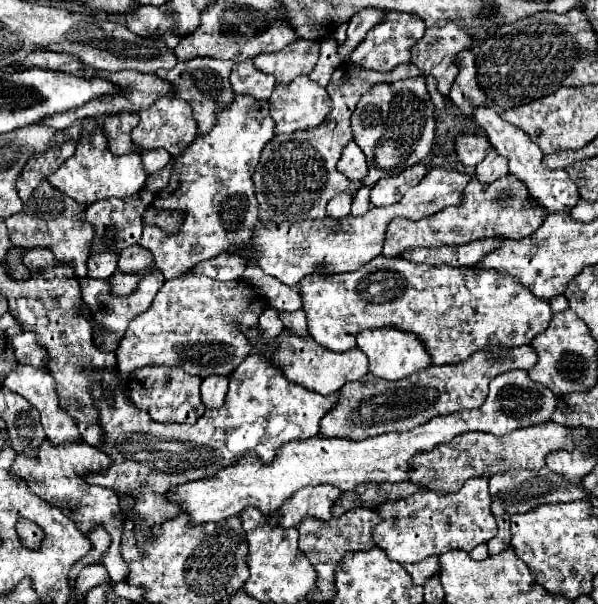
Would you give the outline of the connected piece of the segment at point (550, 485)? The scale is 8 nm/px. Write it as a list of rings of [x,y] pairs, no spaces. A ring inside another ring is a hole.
[[[544,466],[540,470],[506,470],[502,474],[494,474],[494,478],[490,478],[490,496],[492,496],[492,514],[494,514],[496,522],[498,522],[498,534],[488,542],[488,554],[494,556],[494,554],[500,554],[502,550],[510,548],[510,526],[508,526],[508,520],[514,514],[530,512],[534,506],[540,506],[540,504],[570,502],[572,500],[572,492],[578,494],[578,488],[580,488],[578,482],[572,484],[572,482],[562,480],[558,474],[548,470],[548,466]]]

